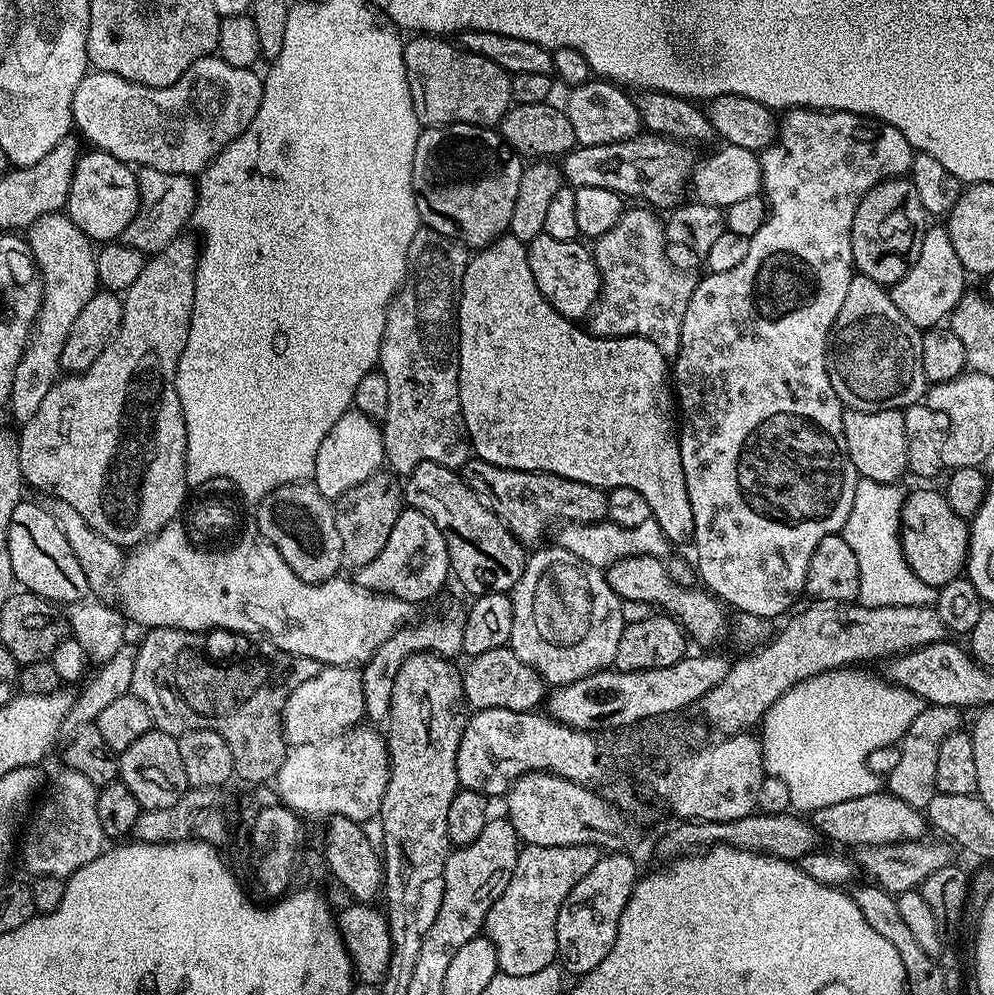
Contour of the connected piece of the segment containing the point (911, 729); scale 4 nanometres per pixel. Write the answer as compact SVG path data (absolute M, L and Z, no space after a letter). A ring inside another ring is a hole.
M941 704L921 707L918 718L914 718L914 722L910 722L904 739L898 745L900 757L897 758L888 780L886 776L887 791L891 792L893 796L902 798L902 802L906 802L910 806L921 810L927 809L930 798L934 798L937 794L934 773L938 766L938 750L941 748L942 742L946 742L946 738L950 738L950 734L961 731L960 716L962 716L962 712L959 708Z

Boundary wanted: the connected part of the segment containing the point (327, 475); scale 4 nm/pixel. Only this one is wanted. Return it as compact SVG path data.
M350 410L334 422L330 434L322 438L322 446L318 446L318 458L314 462L314 483L316 489L330 501L336 501L339 496L346 494L346 490L354 490L358 482L366 482L376 472L385 467L386 457L384 455L384 434L381 425L371 420L366 414Z

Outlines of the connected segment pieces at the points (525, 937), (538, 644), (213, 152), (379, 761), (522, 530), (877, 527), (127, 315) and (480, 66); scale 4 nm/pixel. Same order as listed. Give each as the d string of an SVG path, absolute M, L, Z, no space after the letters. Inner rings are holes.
M579 844L578 846L534 846L521 847L518 854L518 866L514 866L514 874L510 874L510 882L502 894L498 894L498 902L490 906L484 915L483 935L494 946L498 954L498 969L511 976L522 974L538 974L538 970L546 970L546 966L557 963L555 926L558 921L559 907L566 899L566 894L574 889L575 883L581 881L600 860L601 849L595 844Z
M537 547L533 551L537 552L525 559L522 578L518 578L510 593L514 606L514 626L510 630L508 644L512 652L526 662L526 666L543 678L545 685L559 686L611 669L616 663L618 638L622 638L625 621L623 603L614 590L610 590L608 577L601 569L575 557L569 549L544 547Z
M213 54L203 56L198 62L193 64L184 71L178 78L178 82L174 82L165 88L151 88L150 86L135 85L126 78L118 78L118 74L110 74L109 72L89 71L87 76L82 78L82 82L78 82L78 90L74 90L74 102L72 103L72 123L75 131L85 141L89 140L93 149L110 154L114 158L123 160L129 166L139 166L140 168L153 168L154 170L162 170L166 174L178 174L179 176L195 177L204 171L216 156L229 144L234 138L238 138L246 130L246 126L250 126L250 122L254 120L254 114L258 112L258 106L262 104L262 90L264 82L261 73L256 73L252 68L235 68L220 59L219 55Z
M361 722L328 740L289 747L276 772L279 803L297 814L313 812L323 818L345 816L365 822L379 817L388 781L388 742L376 728Z
M469 458L463 466L462 479L525 546L539 545L540 535L551 524L594 524L608 515L608 492L605 489L595 488L586 482L574 482L553 472L514 470L494 466L479 458Z
M863 478L857 479L856 489L854 490L854 506L850 506L850 514L846 518L842 535L846 543L850 546L850 550L854 550L854 558L858 558L858 578L860 579L859 603L866 605L868 608L897 608L898 606L932 606L936 602L937 588L934 586L926 586L926 582L922 582L922 578L918 578L918 574L914 574L914 570L910 570L910 566L904 557L903 542L901 540L901 512L906 497L905 489L900 489L899 483L883 484L882 482L874 482Z
M181 234L176 239L171 240L162 250L151 253L145 259L142 274L138 274L134 286L130 286L128 291L123 293L124 317L114 339L104 347L102 354L98 354L94 366L90 366L87 372L68 374L57 379L56 385L50 390L50 394L46 394L46 398L42 398L42 406L38 406L34 416L27 420L18 432L20 437L20 465L22 466L25 485L29 489L41 488L42 491L49 492L47 494L49 497L62 502L70 502L70 506L74 506L74 510L78 510L78 514L82 514L82 518L86 518L86 522L90 522L90 526L95 532L110 538L110 542L121 546L140 544L143 540L150 539L158 530L165 528L180 513L190 492L190 485L184 479L188 447L186 446L186 422L176 393L176 367L178 366L178 358L186 346L186 338L190 334L190 318L194 310L198 244L195 239L193 240L187 234Z
M418 34L405 41L403 50L403 61L406 63L407 82L410 83L410 98L414 102L414 114L418 114L421 125L424 126L439 126L442 124L482 124L485 126L499 125L500 119L508 113L512 107L512 91L510 90L511 75L502 70L496 62L490 62L484 55L476 55L473 52L466 51L459 45L446 41L449 39L435 36L432 34Z

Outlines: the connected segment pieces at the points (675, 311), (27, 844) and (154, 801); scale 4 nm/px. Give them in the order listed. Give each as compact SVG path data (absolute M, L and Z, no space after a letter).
M644 206L629 207L620 216L620 221L606 234L595 237L596 248L591 249L592 256L600 271L600 296L596 299L590 315L586 320L587 331L594 336L611 338L614 336L641 336L658 346L665 358L675 357L680 348L682 334L682 318L686 318L686 306L690 306L692 292L697 286L684 272L672 268L668 261L669 245L666 243L666 228L655 216L655 211Z
M67 770L61 773L24 836L24 864L33 877L70 877L86 866L86 862L94 862L106 847L102 822L98 822L97 785L92 784L86 774Z
M159 730L142 734L118 756L118 780L134 794L141 809L174 806L190 785L182 766L182 754L178 751L177 737Z

